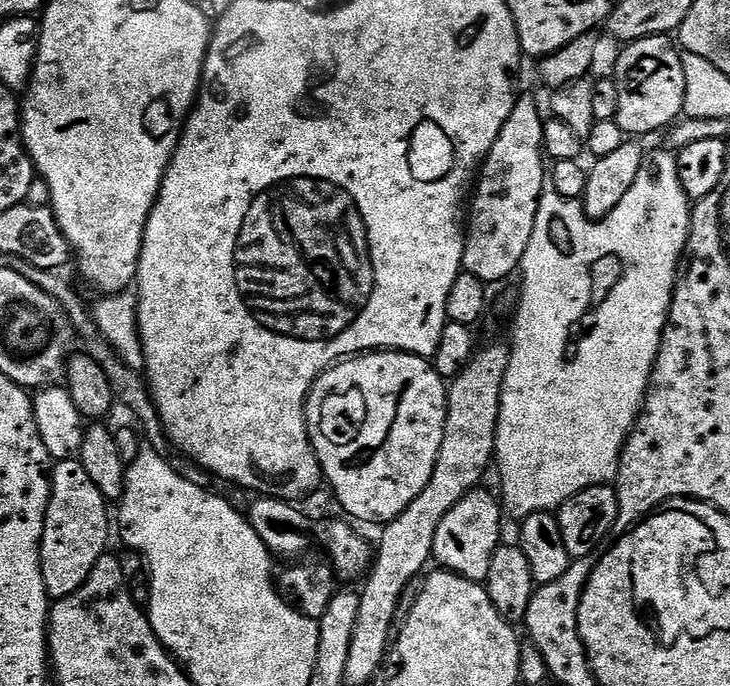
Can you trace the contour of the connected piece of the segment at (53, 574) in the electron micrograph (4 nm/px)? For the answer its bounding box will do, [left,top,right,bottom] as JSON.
[40,458,109,601]

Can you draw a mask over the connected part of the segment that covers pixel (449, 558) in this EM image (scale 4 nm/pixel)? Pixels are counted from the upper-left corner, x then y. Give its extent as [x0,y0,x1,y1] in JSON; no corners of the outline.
[432,490,502,582]

